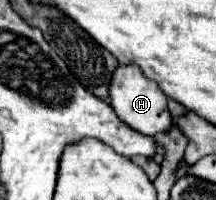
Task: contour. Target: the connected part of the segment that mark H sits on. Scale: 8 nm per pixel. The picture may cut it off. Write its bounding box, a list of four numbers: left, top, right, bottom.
[109,64,173,136]

